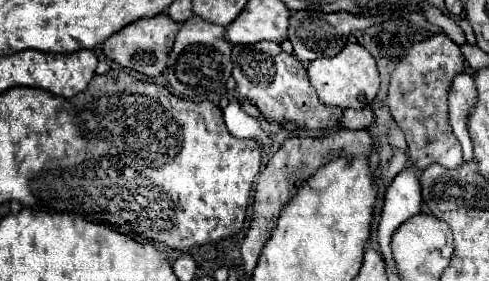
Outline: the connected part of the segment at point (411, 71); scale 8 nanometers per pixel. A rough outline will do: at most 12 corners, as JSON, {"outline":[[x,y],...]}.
{"outline":[[445,34],[413,44],[389,108],[417,170],[463,164],[447,92],[465,72]]}

